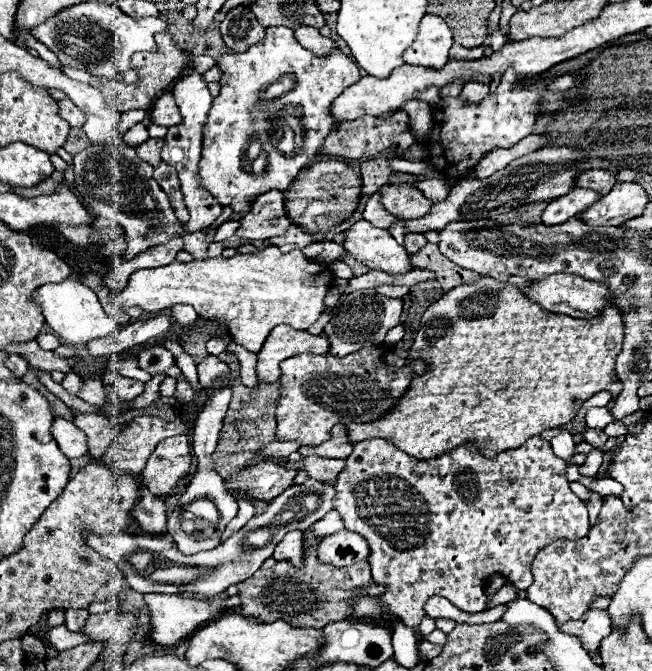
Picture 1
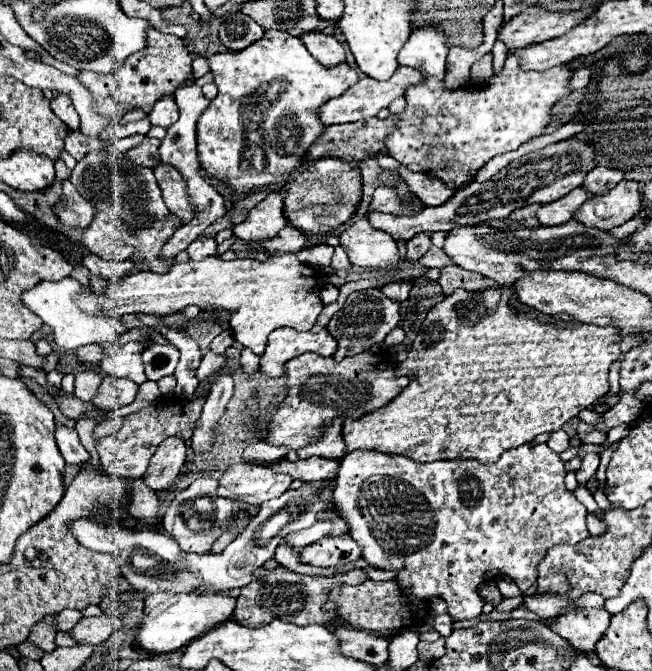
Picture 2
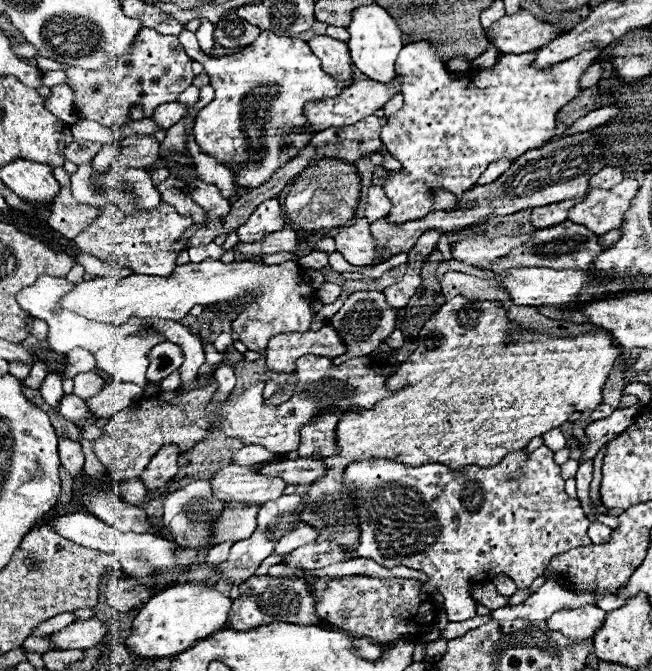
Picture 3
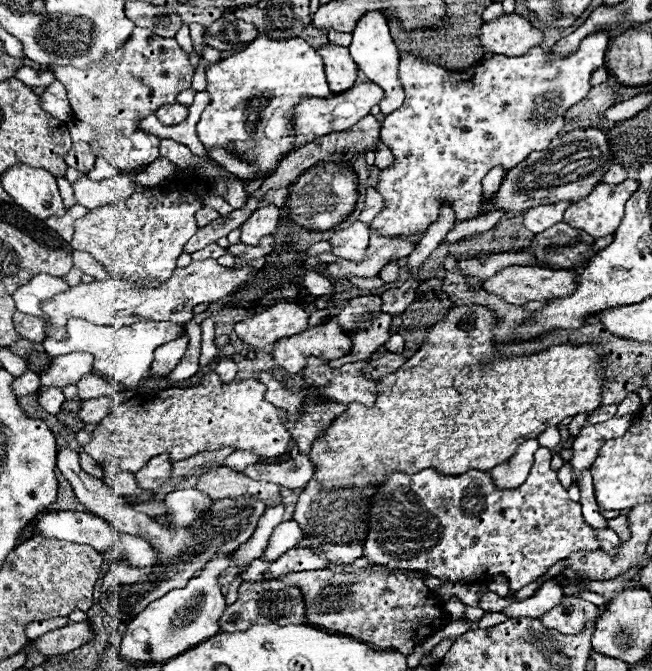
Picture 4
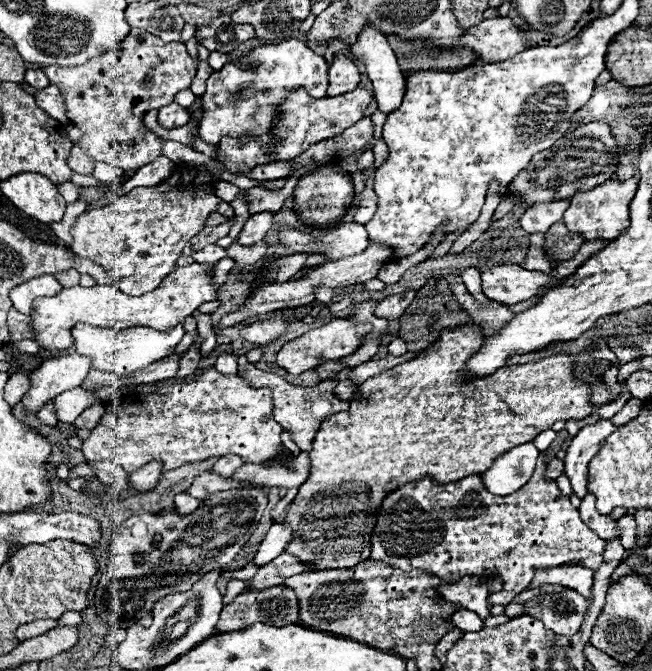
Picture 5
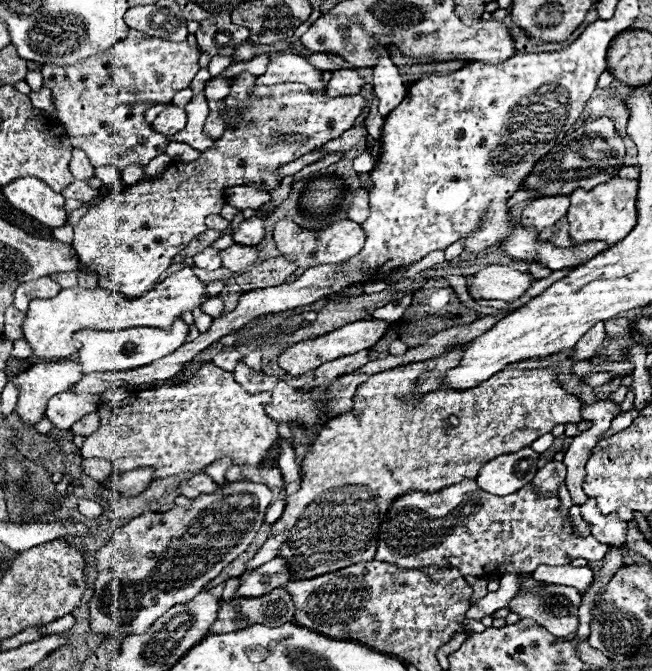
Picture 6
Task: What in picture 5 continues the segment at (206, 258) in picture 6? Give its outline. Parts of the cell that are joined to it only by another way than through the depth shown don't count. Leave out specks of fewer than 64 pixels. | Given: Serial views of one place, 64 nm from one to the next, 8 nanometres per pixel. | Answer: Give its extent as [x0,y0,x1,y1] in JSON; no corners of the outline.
[192,244,226,266]

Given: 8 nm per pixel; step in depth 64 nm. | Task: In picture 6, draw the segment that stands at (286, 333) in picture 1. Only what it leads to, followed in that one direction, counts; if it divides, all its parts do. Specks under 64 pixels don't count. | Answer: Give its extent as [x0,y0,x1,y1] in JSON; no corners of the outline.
[278,318,390,376]

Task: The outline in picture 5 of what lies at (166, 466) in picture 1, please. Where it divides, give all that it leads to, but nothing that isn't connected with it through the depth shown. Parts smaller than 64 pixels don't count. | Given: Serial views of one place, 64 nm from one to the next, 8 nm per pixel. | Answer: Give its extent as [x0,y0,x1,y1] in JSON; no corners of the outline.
[128,462,162,492]

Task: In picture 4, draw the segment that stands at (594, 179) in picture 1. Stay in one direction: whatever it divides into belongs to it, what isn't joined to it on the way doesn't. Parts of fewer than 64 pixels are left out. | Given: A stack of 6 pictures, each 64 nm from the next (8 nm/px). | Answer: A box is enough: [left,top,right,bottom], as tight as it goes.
[602,164,628,184]

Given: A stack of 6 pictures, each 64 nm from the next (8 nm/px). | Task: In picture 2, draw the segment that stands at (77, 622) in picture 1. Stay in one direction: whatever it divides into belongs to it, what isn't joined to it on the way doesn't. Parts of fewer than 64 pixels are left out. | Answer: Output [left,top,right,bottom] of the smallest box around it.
[54,610,82,630]

